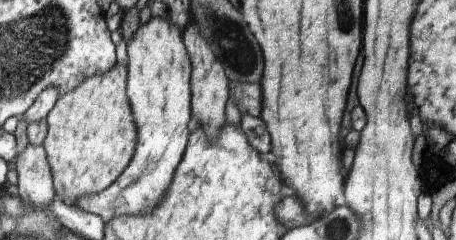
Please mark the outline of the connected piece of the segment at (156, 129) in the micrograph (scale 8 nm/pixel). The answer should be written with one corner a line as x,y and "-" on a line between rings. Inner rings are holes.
152,16
147,23
140,24
132,39
127,43
128,79
130,79
130,103
134,103
134,119
138,119
138,155
134,155
134,163
126,167
126,175
97,194
86,194
74,202
82,211
100,216
105,222
121,215
148,214
164,197
172,173
182,161
186,141
188,141
188,123
190,123
190,56
185,46
184,32
169,20

